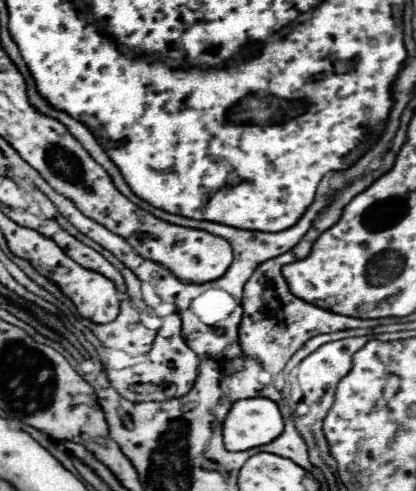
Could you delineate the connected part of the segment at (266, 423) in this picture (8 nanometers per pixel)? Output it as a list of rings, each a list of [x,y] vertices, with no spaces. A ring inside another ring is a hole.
[[[247,398],[233,402],[223,422],[223,442],[231,452],[269,444],[281,432],[281,412],[269,398]]]

